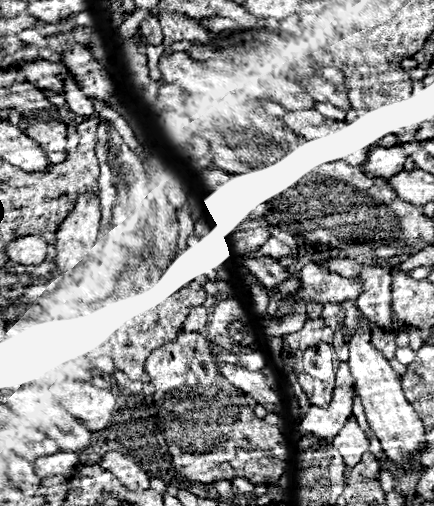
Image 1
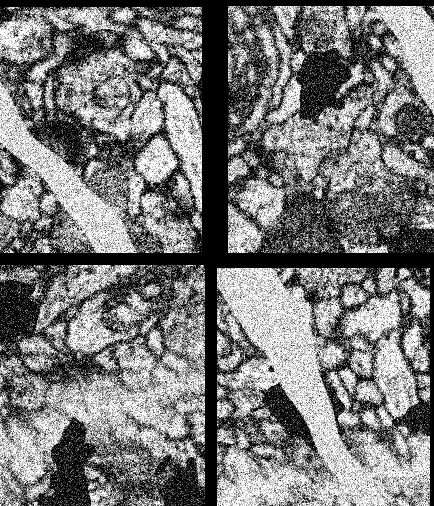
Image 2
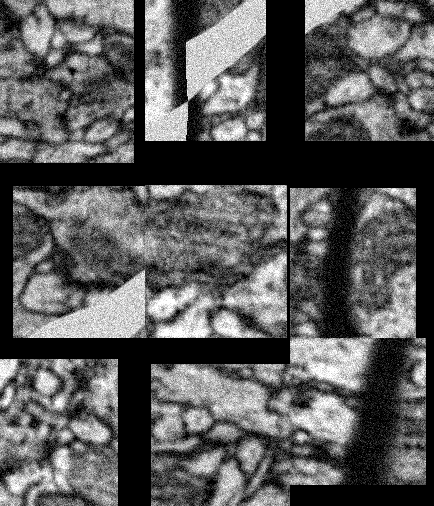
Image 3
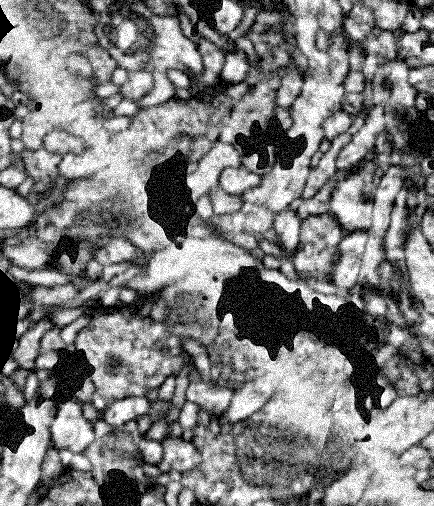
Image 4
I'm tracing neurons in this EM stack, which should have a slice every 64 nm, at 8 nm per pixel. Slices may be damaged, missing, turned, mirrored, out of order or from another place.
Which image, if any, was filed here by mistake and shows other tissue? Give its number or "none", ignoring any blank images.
none

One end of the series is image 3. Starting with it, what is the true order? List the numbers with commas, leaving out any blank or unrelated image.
3, 1, 2, 4

